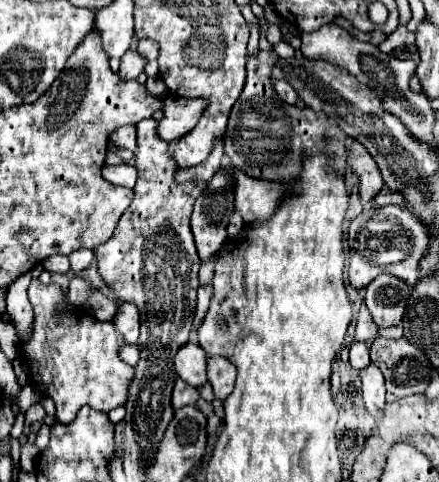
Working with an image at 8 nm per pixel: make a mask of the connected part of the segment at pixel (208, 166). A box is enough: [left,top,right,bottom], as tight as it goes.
[178,137,224,183]

